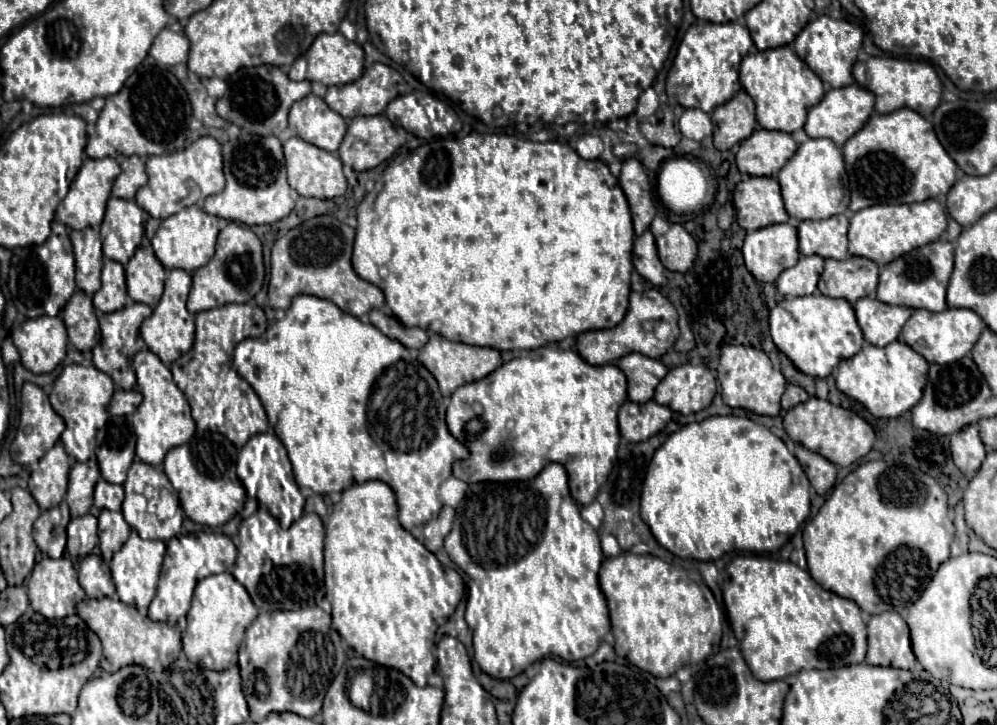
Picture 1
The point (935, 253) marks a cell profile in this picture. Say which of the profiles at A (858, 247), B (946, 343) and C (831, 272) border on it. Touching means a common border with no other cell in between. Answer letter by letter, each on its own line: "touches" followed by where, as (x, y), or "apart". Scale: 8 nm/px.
A: touches (912, 249)
B: touches (929, 310)
C: touches (877, 278)

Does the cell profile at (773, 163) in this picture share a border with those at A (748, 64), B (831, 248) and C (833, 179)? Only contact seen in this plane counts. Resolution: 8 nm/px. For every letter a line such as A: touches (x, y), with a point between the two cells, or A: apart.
A: touches (776, 130)
B: apart
C: touches (788, 159)

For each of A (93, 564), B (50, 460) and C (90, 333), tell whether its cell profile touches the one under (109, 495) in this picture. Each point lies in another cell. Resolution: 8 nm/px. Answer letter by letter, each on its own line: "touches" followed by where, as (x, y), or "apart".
A: apart
B: apart
C: apart

